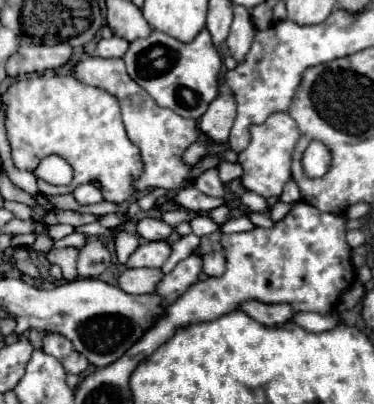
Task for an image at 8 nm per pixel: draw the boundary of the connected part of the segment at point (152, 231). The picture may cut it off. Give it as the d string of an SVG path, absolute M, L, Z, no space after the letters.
M141 218L137 224L137 234L145 240L167 240L173 232L173 226L165 224L161 218Z

